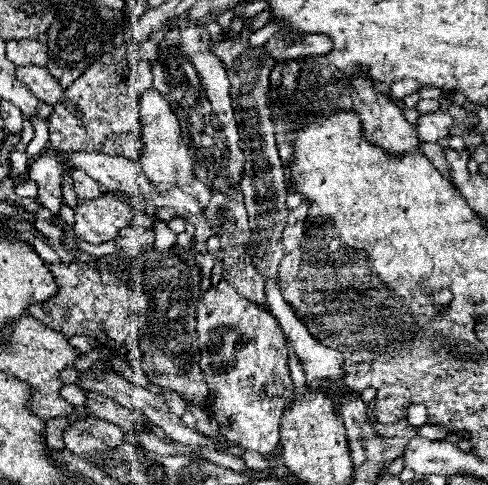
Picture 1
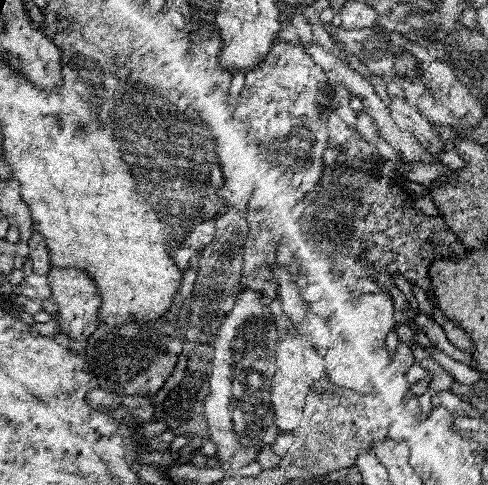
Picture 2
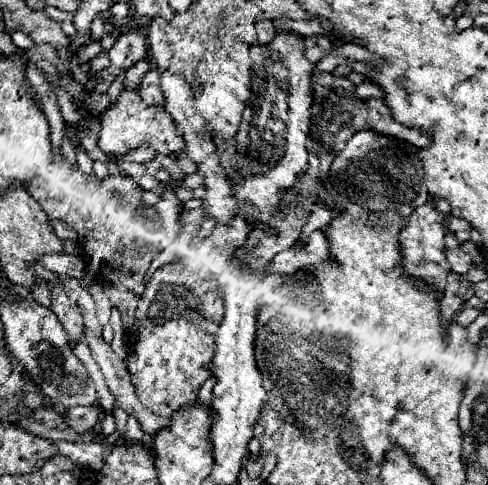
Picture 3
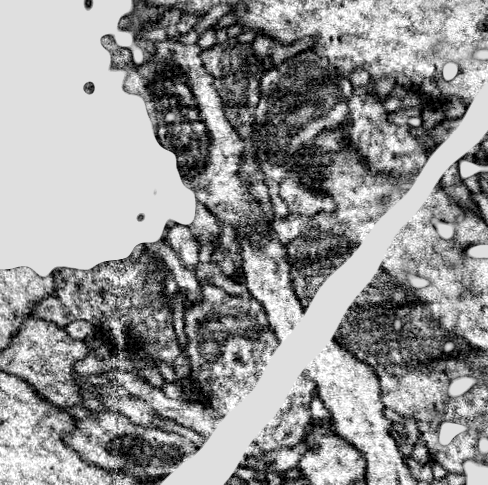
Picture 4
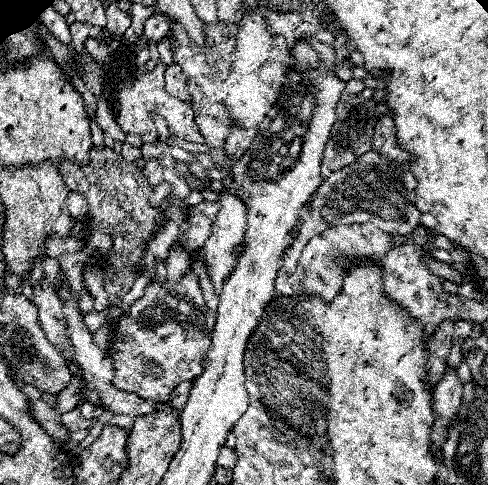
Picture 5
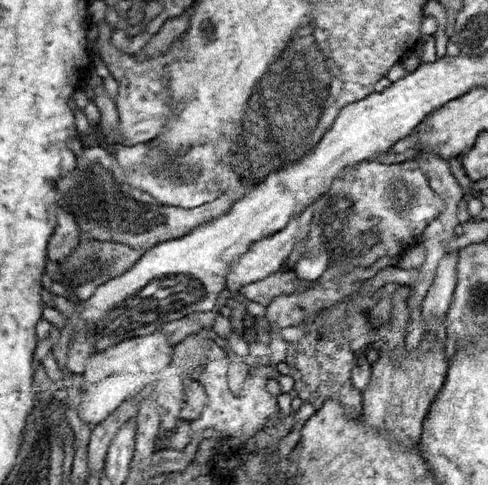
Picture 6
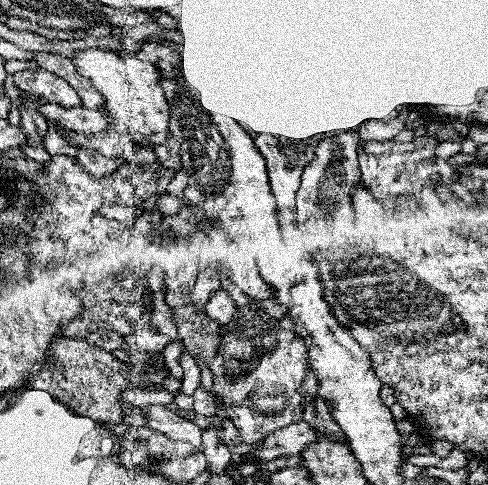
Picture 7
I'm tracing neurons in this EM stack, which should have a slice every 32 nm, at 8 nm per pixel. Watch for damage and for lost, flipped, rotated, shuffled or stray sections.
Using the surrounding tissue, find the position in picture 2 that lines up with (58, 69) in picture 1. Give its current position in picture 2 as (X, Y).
(356, 482)

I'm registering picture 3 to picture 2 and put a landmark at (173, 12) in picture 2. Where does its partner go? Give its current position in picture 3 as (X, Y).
(251, 478)

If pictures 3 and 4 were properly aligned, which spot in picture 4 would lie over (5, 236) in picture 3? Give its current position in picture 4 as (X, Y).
(30, 368)

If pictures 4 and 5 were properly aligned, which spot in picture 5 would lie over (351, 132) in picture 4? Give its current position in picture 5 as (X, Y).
(394, 247)

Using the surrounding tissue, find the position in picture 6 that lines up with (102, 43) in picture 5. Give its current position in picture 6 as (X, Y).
(235, 481)

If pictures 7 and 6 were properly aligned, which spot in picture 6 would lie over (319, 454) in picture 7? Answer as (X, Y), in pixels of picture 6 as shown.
(444, 140)

